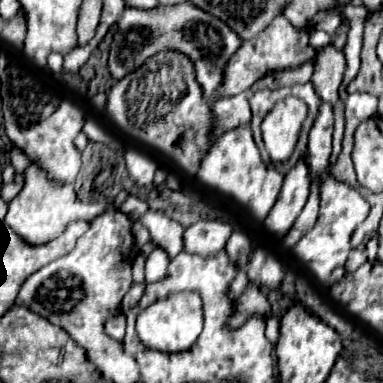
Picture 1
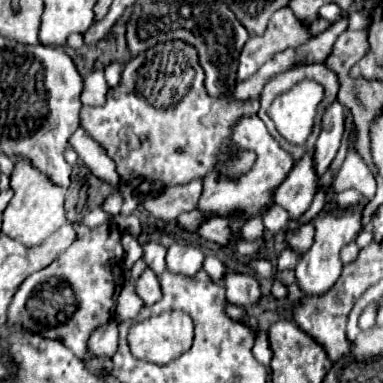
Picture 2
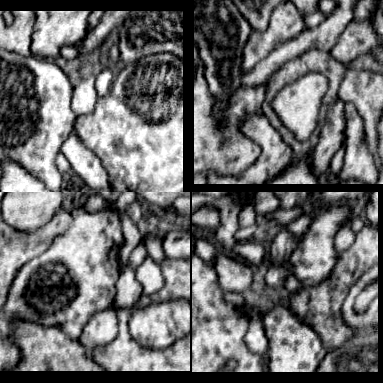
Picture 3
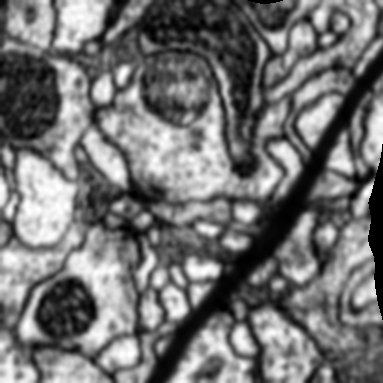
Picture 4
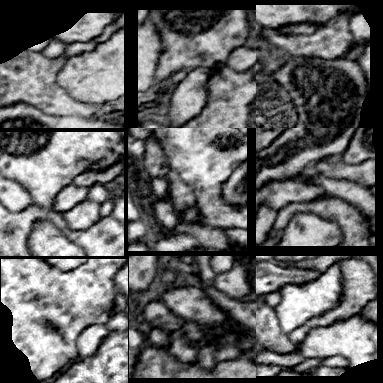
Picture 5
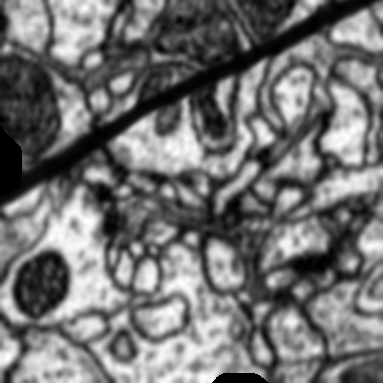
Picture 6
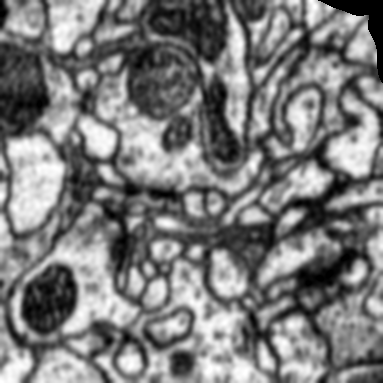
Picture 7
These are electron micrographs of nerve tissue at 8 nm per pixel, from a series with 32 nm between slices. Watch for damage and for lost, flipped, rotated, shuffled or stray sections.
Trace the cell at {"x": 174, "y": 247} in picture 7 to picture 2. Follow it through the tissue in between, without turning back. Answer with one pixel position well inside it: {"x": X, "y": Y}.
{"x": 181, "y": 259}

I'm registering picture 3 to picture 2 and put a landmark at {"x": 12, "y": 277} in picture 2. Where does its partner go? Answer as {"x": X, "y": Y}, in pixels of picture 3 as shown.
{"x": 10, "y": 264}

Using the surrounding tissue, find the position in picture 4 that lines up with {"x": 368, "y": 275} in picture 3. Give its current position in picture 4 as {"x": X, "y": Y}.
{"x": 357, "y": 277}

